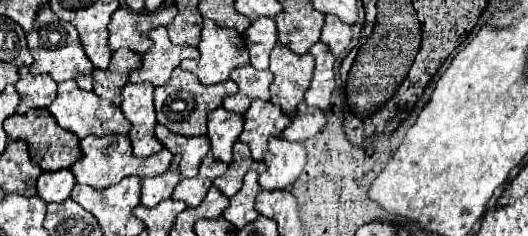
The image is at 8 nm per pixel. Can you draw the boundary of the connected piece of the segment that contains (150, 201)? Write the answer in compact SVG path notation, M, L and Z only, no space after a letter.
M174 157L170 163L170 169L162 175L156 177L146 177L142 179L142 193L140 193L140 203L146 207L154 207L164 199L170 199L174 187L180 183L180 171L178 171L178 161L180 157Z

